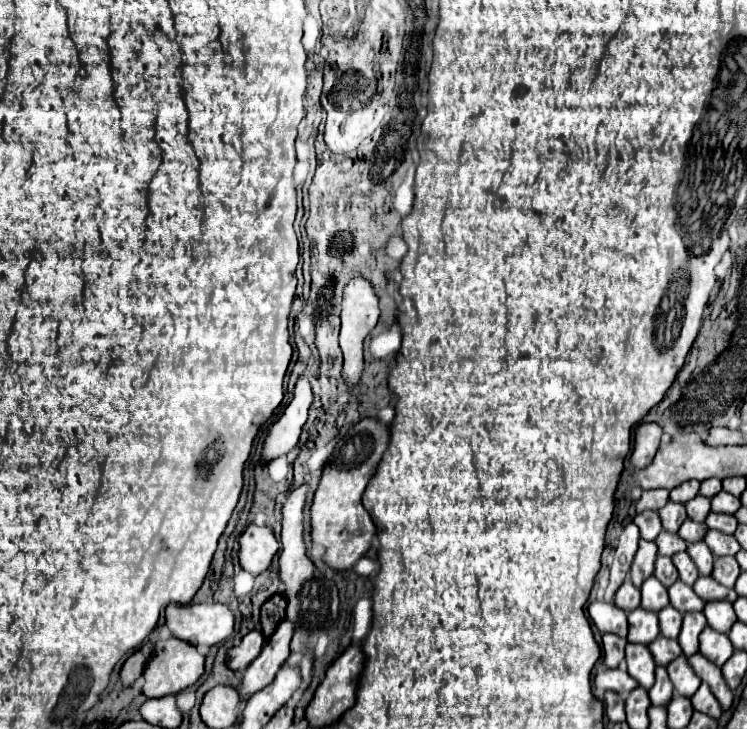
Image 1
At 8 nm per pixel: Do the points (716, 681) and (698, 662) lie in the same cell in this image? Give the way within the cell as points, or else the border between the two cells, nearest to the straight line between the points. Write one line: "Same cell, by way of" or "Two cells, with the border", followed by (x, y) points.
Same cell, by way of (710, 669)

